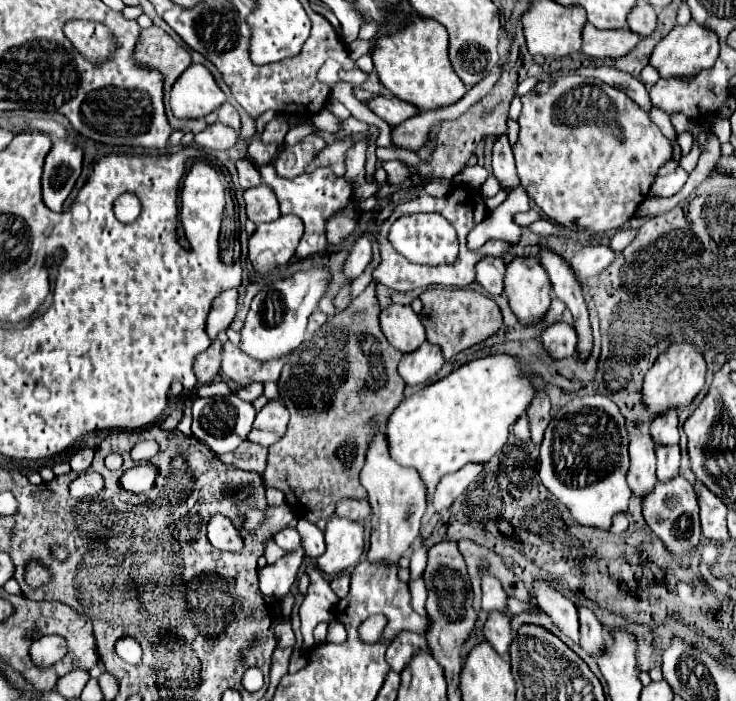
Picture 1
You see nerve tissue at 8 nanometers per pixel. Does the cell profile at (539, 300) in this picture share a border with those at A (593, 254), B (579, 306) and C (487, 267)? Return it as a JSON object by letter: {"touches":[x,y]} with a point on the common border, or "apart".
{"A":"apart","B":{"touches":[548,276]},"C":{"touches":[503,279]}}

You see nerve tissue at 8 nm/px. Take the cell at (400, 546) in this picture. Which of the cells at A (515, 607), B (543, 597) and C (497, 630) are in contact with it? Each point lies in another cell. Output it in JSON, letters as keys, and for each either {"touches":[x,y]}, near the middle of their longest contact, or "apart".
{"A":"apart","B":"apart","C":"apart"}

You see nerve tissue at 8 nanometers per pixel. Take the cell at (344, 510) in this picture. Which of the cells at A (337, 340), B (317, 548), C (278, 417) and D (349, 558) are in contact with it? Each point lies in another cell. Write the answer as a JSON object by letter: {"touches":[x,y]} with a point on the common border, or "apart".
{"A":{"touches":[345,497]},"B":"apart","C":"apart","D":{"touches":[348,519]}}

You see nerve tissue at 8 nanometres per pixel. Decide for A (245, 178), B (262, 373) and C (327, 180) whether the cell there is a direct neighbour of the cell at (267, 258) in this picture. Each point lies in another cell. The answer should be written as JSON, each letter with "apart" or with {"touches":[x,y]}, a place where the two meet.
{"A":"apart","B":"apart","C":{"touches":[303,229]}}

